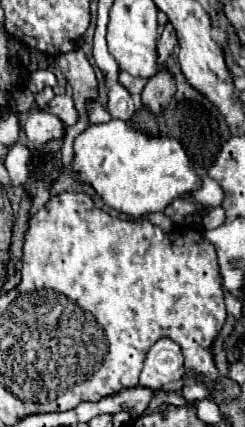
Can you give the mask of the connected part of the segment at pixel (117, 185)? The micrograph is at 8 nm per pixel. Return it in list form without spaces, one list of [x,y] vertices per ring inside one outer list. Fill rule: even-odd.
[[[122,119],[90,125],[78,135],[72,167],[78,171],[78,179],[92,183],[110,207],[130,217],[160,213],[174,199],[186,199],[202,185],[184,147],[174,137],[152,137]]]

